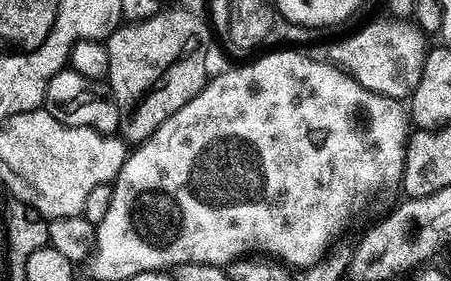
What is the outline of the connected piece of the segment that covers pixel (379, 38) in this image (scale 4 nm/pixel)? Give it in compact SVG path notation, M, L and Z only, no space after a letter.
M410 21L391 22L371 22L368 26L361 27L356 34L333 43L325 58L369 92L403 100L411 95L417 86L429 43L423 31Z

